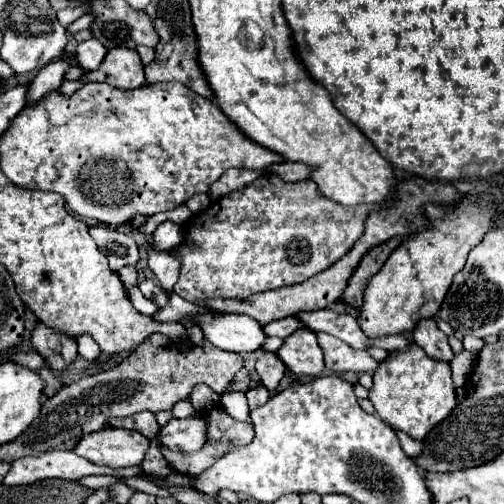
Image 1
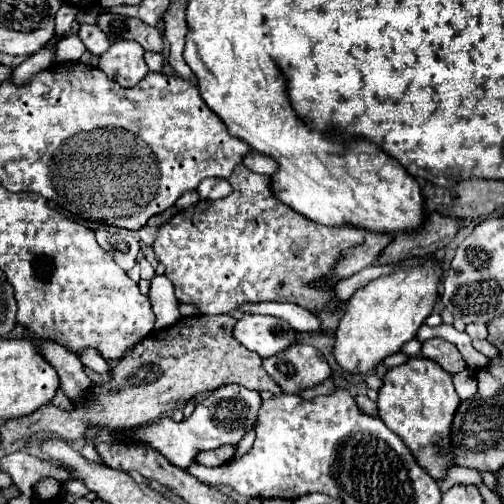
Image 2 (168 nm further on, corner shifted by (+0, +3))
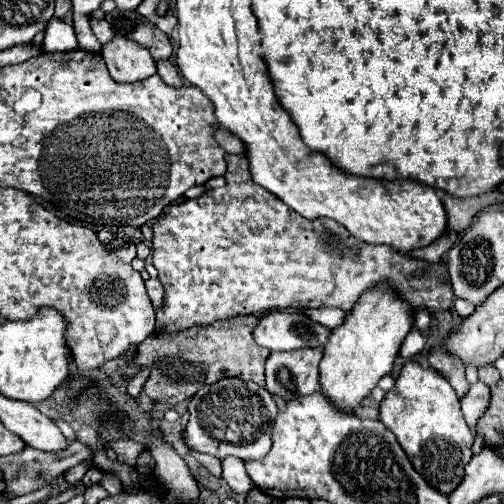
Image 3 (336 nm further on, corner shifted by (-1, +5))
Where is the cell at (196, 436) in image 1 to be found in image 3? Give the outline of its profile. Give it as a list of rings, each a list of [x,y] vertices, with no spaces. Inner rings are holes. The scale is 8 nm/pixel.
[[[223,378],[193,396],[193,416],[183,440],[189,450],[205,452],[219,460],[225,456],[237,456],[245,462],[259,460],[271,448],[271,424],[275,416],[277,406],[265,388],[241,378]]]

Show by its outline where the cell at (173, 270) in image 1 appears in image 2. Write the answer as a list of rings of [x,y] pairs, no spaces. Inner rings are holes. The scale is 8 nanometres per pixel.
[[[154,276],[150,280],[148,300],[150,300],[154,316],[156,316],[154,330],[164,330],[182,318],[176,296],[174,296],[174,286],[166,276]]]

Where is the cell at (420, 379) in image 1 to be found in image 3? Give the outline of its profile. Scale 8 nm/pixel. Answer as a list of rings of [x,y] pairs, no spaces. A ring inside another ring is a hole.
[[[409,360],[399,372],[395,386],[379,406],[379,420],[397,436],[415,470],[443,494],[449,494],[463,480],[463,468],[471,460],[473,432],[469,430],[453,386],[435,372]]]

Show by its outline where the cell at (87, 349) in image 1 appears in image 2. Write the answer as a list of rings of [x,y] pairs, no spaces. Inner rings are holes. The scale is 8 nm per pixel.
[[[88,348],[88,350],[84,350],[82,352],[82,362],[84,362],[84,366],[88,366],[88,368],[92,368],[94,372],[102,372],[102,374],[112,374],[110,372],[110,368],[108,368],[108,364],[106,364],[106,360],[96,352],[96,350],[92,350],[92,348]]]

